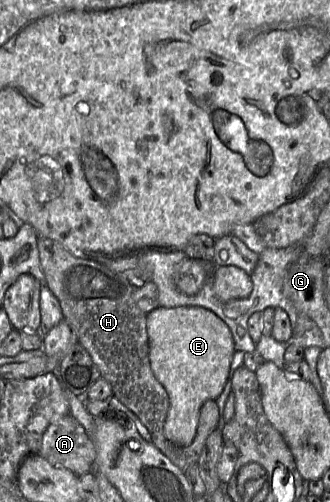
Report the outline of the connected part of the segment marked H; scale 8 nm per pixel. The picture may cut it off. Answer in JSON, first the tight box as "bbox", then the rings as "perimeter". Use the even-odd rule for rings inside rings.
{"bbox":[37,235,218,470],"perimeter":[[[38,235],[37,247],[46,284],[60,303],[63,319],[74,329],[78,342],[90,354],[101,377],[110,383],[113,396],[138,417],[148,430],[151,442],[180,470],[198,463],[207,437],[218,426],[218,404],[216,400],[207,400],[202,405],[196,436],[190,445],[179,446],[166,438],[164,424],[169,397],[151,368],[147,313],[133,300],[135,286],[105,264],[76,257],[50,238]]]}

